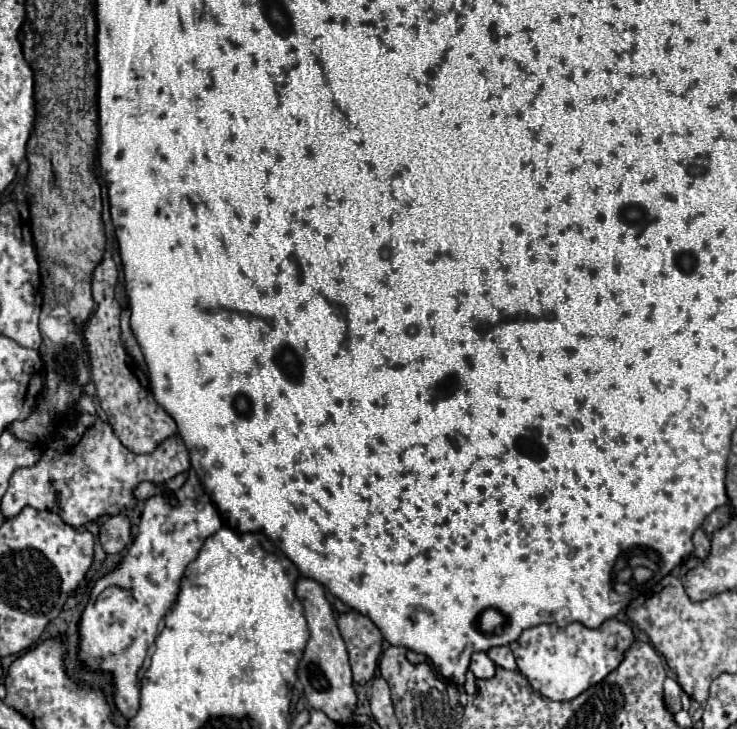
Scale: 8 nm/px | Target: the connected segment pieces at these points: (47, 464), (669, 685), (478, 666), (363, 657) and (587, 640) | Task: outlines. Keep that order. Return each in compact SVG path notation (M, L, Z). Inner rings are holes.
M77 414L73 424L59 426L59 436L43 446L41 460L35 466L15 470L1 500L1 512L13 518L25 506L35 510L53 510L57 506L61 518L79 528L103 514L113 516L133 508L137 504L133 488L139 482L165 482L185 470L189 470L187 448L179 436L167 438L151 454L135 454L119 442L111 426L99 416ZM77 432L83 432L83 436Z
M668 677L664 682L664 699L672 713L676 713L682 709L681 695L683 690L677 680Z
M475 652L471 658L471 672L477 678L493 678L495 676L495 662L485 652Z
M351 610L347 614L339 614L337 618L341 636L347 644L349 662L353 680L359 684L365 684L375 676L377 660L383 646L383 636L379 628L363 614Z
M607 620L603 626L591 630L579 622L567 624L565 628L557 624L539 624L525 630L519 640L511 644L519 672L529 680L529 684L549 700L573 700L589 686L601 682L609 672L617 668L623 660L623 652L631 646L633 632L629 624L619 620Z

